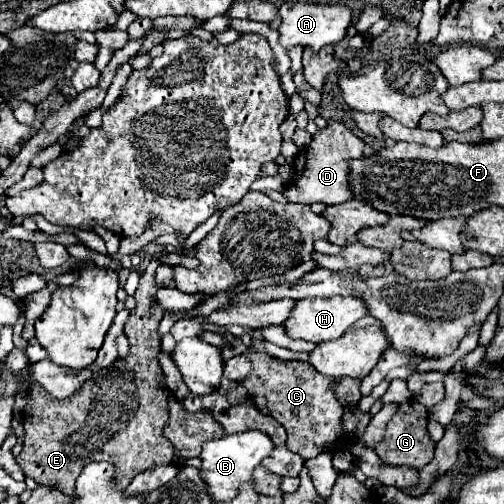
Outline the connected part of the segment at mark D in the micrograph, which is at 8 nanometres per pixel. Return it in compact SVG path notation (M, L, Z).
M330 120L326 128L318 130L312 136L312 142L308 148L304 148L296 160L294 160L294 178L288 182L288 186L282 190L288 202L300 202L300 204L342 204L348 202L352 196L352 190L348 186L348 160L362 158L366 152L366 144L354 136L342 122Z

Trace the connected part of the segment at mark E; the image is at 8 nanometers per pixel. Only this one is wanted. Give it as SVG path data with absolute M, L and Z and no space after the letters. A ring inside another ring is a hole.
M154 258L148 268L144 270L144 274L140 276L140 284L134 292L134 300L136 307L131 310L130 318L128 318L128 326L126 326L126 336L130 342L130 352L126 358L120 358L118 364L114 362L112 366L108 366L106 370L98 370L88 382L84 382L84 386L80 386L80 390L76 390L76 394L72 396L104 396L102 398L94 398L94 400L74 400L70 404L70 398L58 400L52 398L46 390L40 390L40 386L32 386L32 390L28 390L28 406L24 408L22 414L22 422L24 422L24 448L22 452L16 456L18 466L22 468L22 472L30 478L34 478L38 484L44 486L52 486L58 488L64 494L72 494L74 492L74 484L76 478L82 470L82 466L86 466L92 460L104 460L104 442L105 443L105 461L112 463L115 467L116 488L125 490L133 478L144 470L150 470L152 466L162 466L172 464L174 462L174 447L171 442L164 436L164 424L168 422L168 390L164 390L162 384L162 370L158 366L158 352L160 352L160 320L164 316L164 308L156 302L156 284L154 284L154 272L160 266L160 260ZM86 432L96 432L96 440L94 438L74 438L74 434L86 434Z

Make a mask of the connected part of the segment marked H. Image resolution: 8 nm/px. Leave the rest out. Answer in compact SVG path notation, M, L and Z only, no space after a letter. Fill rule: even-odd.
M332 296L332 298L314 298L314 300L300 300L290 316L282 322L286 334L290 338L300 338L306 342L326 342L326 340L336 340L340 338L354 322L358 322L362 316L366 316L366 304L360 298L352 296Z

